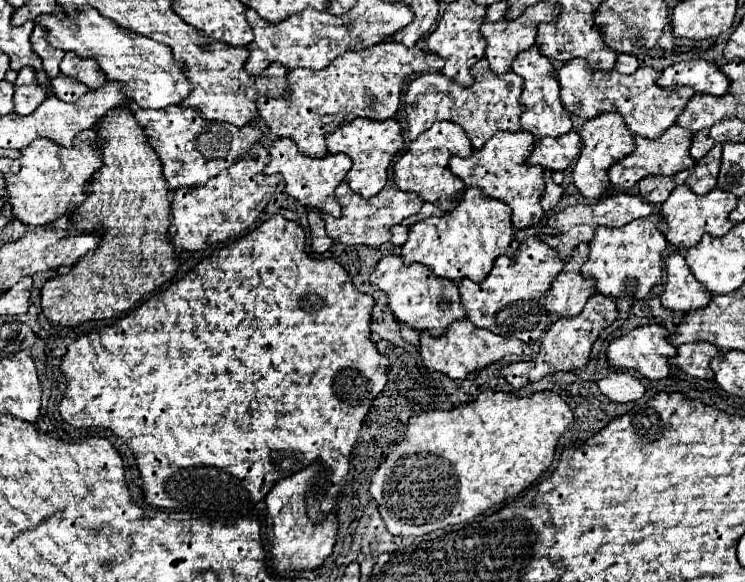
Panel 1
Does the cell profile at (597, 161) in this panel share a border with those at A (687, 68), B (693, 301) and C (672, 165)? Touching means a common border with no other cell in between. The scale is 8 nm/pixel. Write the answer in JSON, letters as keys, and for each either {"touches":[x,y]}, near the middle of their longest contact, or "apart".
{"A":"apart","B":"apart","C":{"touches":[620,160]}}

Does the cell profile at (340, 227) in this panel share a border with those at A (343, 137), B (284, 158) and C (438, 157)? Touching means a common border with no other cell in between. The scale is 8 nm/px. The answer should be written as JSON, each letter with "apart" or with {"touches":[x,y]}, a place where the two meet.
{"A":{"touches":[360,194]},"B":{"touches":[339,204]},"C":{"touches":[411,191]}}

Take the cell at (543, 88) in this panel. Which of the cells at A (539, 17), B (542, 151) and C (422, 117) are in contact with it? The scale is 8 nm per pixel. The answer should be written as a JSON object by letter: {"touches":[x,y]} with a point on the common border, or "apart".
{"A":{"touches":[518,55]},"B":{"touches":[552,136]},"C":{"touches":[519,97]}}

